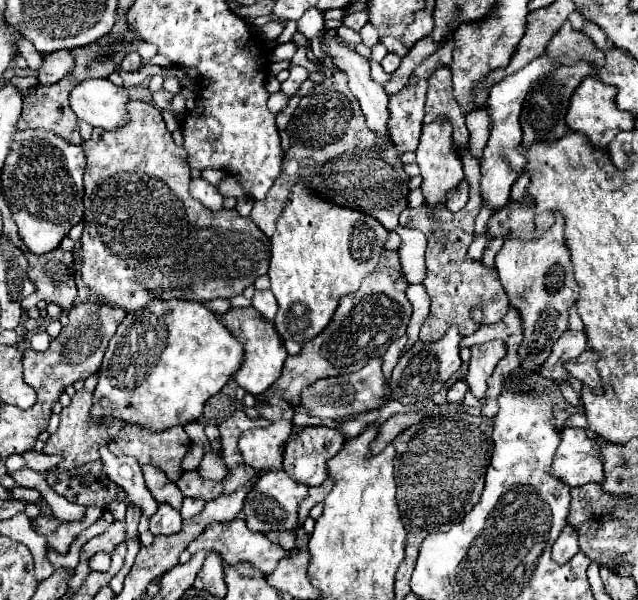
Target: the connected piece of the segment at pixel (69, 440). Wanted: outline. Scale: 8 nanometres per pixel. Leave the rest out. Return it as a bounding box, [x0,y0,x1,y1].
[44,374,124,473]

